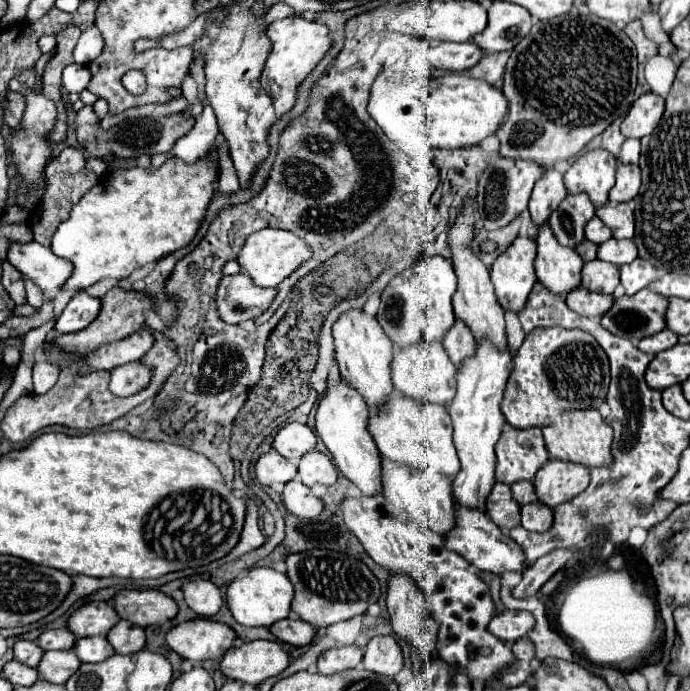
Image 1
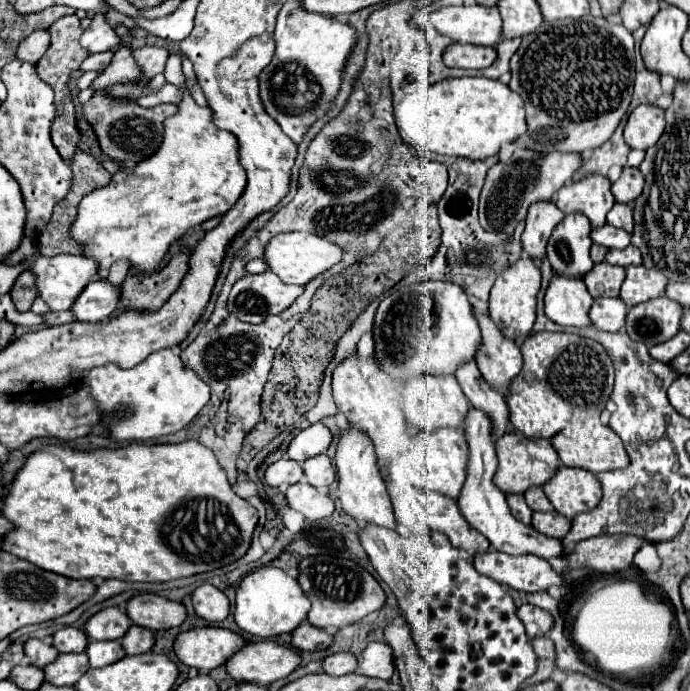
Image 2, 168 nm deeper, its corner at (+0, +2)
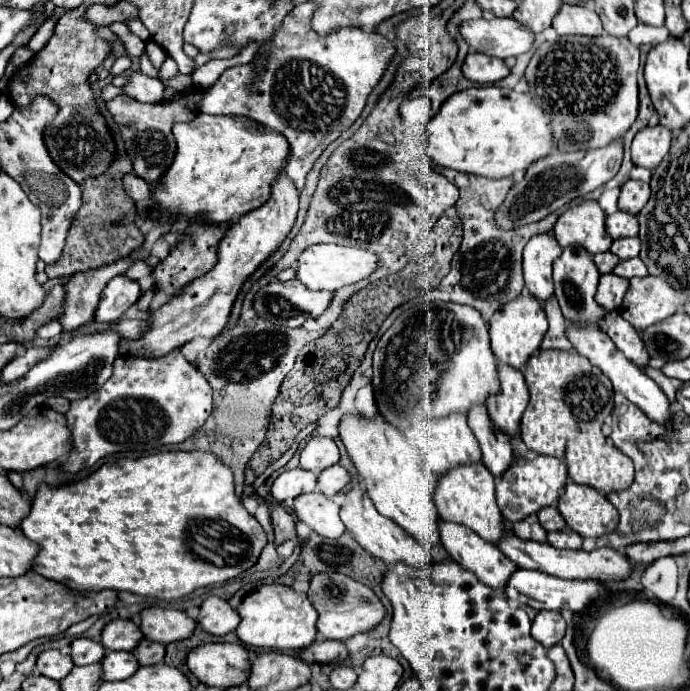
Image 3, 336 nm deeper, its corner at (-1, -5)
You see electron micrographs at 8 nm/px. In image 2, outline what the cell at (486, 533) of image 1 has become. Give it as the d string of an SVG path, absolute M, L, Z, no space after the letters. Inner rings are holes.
M487 551L487 555L475 555L473 565L479 573L521 593L535 593L545 591L551 585L563 585L561 573L557 573L545 559L535 555Z

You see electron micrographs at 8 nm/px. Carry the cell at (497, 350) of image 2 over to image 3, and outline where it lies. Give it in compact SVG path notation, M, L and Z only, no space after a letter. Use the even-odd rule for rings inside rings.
M500 364L500 394L488 398L488 416L496 430L504 432L510 440L520 432L520 418L528 406L528 388L520 370Z

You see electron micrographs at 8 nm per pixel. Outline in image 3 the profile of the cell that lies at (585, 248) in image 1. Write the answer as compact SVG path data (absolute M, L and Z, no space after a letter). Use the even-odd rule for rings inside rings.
M602 252L602 254L594 256L594 264L600 274L610 274L618 262L620 262L620 258L616 258L616 254L612 254L612 252Z

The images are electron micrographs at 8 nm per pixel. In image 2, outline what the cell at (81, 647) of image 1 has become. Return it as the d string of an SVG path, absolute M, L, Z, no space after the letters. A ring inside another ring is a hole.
M89 641L85 653L89 657L91 667L105 667L105 665L111 665L111 663L119 661L121 657L125 657L125 651L119 645L119 641L111 641L111 643Z

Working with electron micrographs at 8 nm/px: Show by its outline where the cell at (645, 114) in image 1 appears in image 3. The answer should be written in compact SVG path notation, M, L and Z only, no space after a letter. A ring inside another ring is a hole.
M646 126L632 140L632 162L636 166L654 170L670 150L672 132L664 126Z

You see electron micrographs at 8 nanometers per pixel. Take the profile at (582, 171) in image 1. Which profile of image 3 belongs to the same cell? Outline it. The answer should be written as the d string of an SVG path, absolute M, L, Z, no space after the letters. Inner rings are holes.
M586 200L560 214L554 236L562 248L584 248L590 256L608 252L612 238L604 230L604 212L598 202Z

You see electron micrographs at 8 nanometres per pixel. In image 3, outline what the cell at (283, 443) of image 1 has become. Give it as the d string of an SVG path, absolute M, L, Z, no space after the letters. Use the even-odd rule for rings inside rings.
M310 438L300 454L300 468L320 472L340 460L338 446L332 438Z

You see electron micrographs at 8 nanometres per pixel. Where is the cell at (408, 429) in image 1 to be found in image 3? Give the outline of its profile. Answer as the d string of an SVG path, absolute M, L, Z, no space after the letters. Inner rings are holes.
M468 464L456 470L450 470L450 474L446 474L444 478L438 478L438 486L436 486L436 506L442 520L468 526L480 538L496 546L508 534L508 526L496 504L494 486L496 486L494 476L482 464Z

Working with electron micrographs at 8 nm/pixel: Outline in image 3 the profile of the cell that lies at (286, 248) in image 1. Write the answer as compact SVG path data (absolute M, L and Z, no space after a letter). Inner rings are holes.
M316 244L302 252L300 262L296 266L298 280L314 290L338 290L348 284L356 284L364 278L368 278L378 268L376 254L370 250L360 250L352 246L336 246L336 244Z

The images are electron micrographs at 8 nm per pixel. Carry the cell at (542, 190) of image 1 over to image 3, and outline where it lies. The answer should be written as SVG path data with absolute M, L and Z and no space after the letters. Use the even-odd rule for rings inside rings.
M538 234L530 238L530 242L524 248L526 290L540 302L546 302L554 296L552 264L560 254L562 250L552 234Z

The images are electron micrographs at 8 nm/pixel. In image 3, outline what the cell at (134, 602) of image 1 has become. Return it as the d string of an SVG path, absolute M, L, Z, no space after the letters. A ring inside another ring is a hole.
M146 608L142 612L140 630L152 642L170 644L178 640L186 640L192 636L196 628L196 620L192 620L182 610L170 608Z

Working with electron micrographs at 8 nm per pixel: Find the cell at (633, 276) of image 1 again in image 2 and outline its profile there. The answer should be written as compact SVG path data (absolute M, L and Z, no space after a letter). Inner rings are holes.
M643 265L627 267L619 297L625 301L627 307L633 307L637 303L659 297L665 291L665 285L667 285L667 277L661 271L647 269Z

